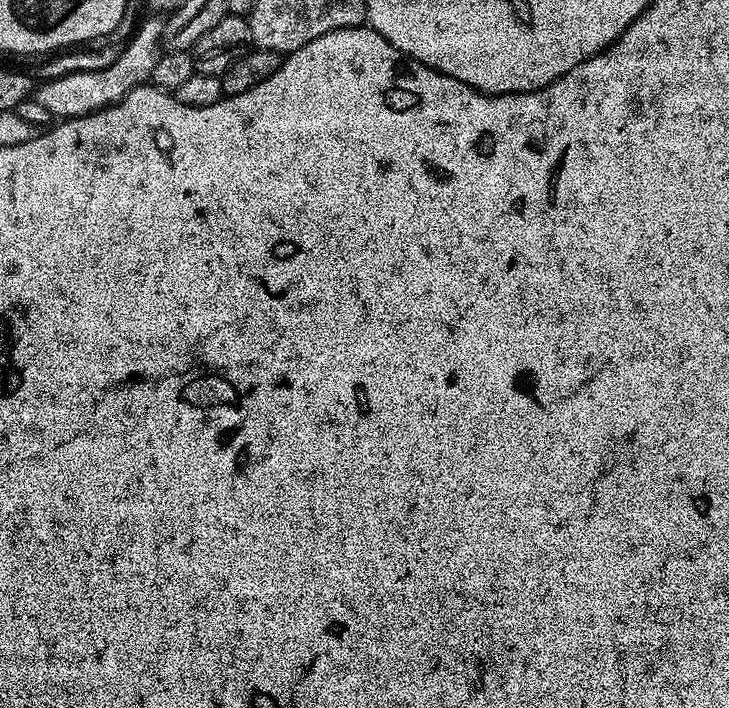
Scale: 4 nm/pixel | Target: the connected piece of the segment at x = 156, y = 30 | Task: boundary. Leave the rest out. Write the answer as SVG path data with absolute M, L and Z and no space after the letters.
M148 20L136 32L136 37L128 44L128 49L113 64L105 68L92 68L89 72L68 72L65 76L56 76L44 85L37 87L34 99L56 118L88 116L92 112L101 112L112 104L118 104L126 94L136 88L147 85L152 78L156 59L162 54L164 38L164 20Z

